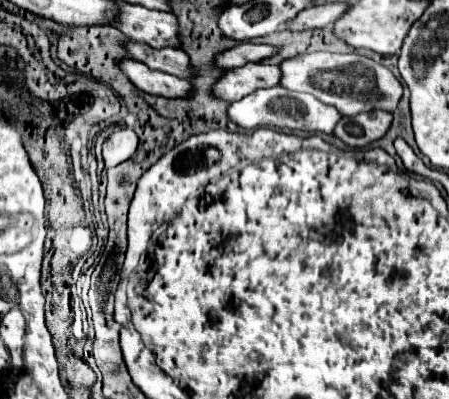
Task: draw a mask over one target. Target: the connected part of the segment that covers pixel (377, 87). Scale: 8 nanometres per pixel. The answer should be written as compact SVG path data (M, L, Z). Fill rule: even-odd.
M350 50L346 54L330 54L330 52L314 52L314 54L298 54L280 62L280 86L292 92L306 92L318 98L322 104L334 106L340 114L352 116L358 112L368 112L372 108L392 112L402 96L402 84L394 78L394 74L374 62L372 58L360 54L358 50Z

